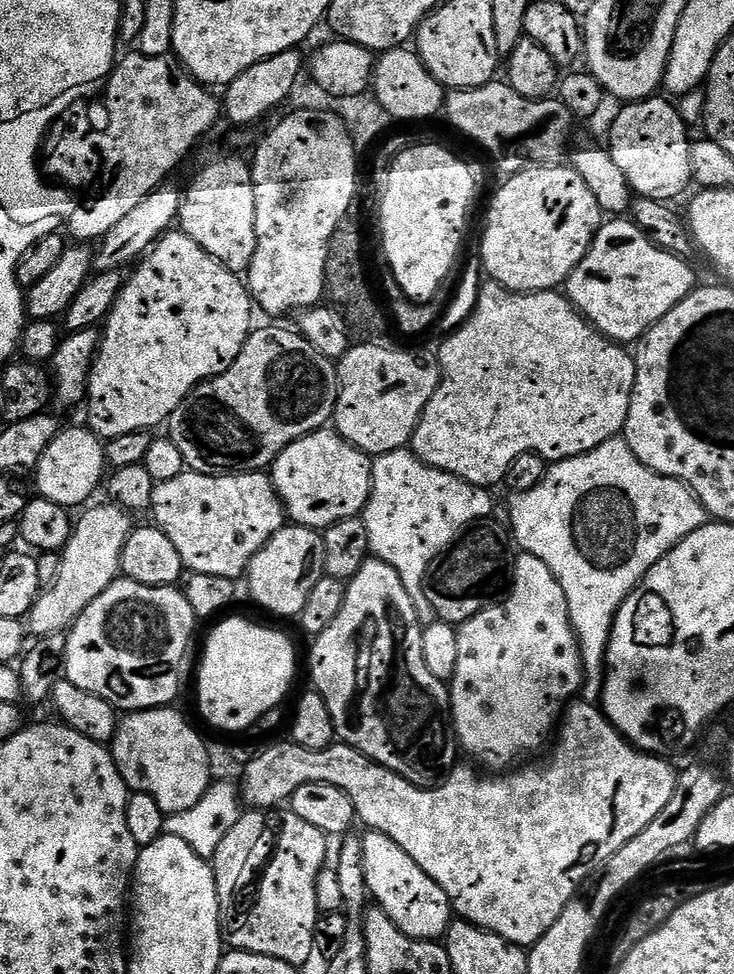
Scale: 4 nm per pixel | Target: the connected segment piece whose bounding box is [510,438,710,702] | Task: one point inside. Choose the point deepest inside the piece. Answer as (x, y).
(602, 520)

